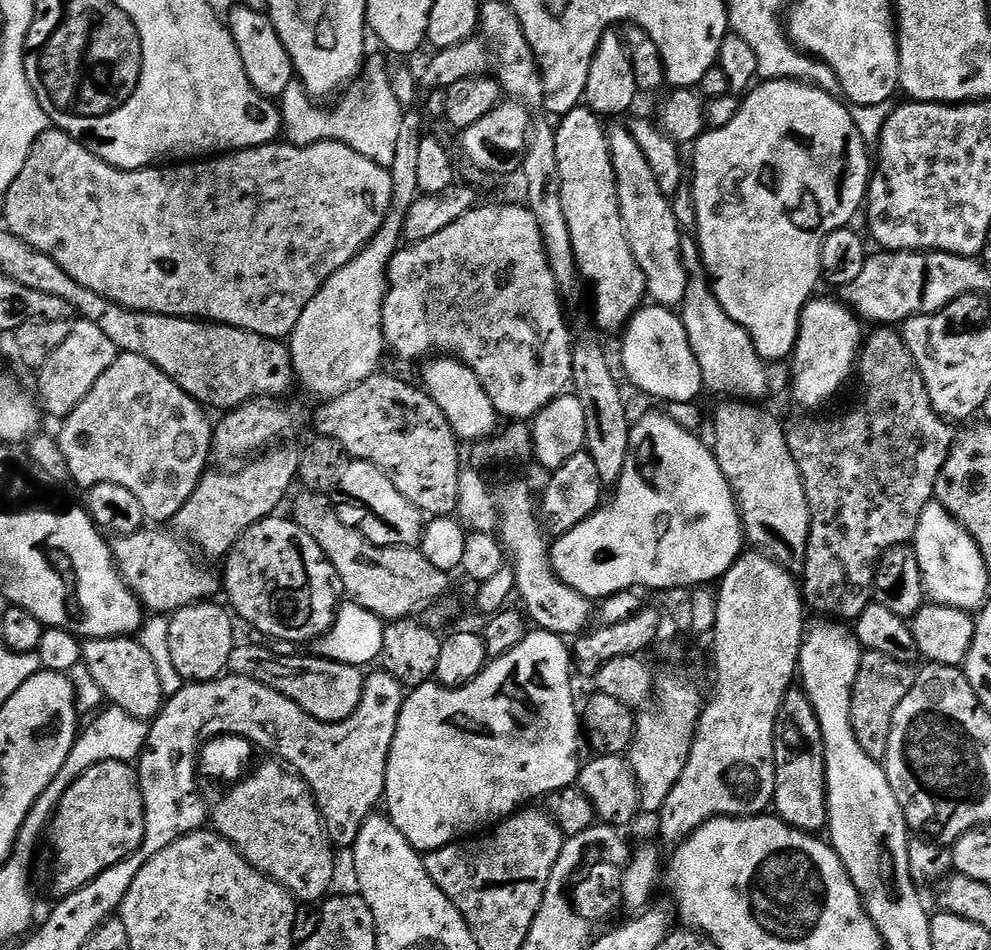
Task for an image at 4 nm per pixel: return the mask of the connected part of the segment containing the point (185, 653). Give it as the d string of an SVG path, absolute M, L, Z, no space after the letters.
M201 602L171 613L170 654L178 674L185 682L219 680L225 675L238 637L236 628L232 625L233 613L227 607L224 608L219 608L216 602Z

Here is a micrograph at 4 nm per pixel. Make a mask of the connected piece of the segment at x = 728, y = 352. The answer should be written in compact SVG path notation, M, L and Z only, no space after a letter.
M688 236L680 241L683 266L687 270L688 282L686 294L680 307L683 328L687 332L687 341L694 351L695 360L702 370L705 387L711 392L724 394L726 398L746 402L758 402L769 393L768 369L765 361L754 348L753 340L742 326L722 308L712 290L711 281L704 269L699 243Z

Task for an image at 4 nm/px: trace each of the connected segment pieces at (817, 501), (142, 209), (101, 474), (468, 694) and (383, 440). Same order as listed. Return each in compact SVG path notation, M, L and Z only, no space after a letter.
M880 326L867 333L863 341L858 357L858 376L860 372L860 384L864 387L864 397L853 406L849 412L841 416L828 416L825 420L815 420L815 415L804 414L797 424L788 424L788 445L790 454L794 454L794 462L798 462L798 474L802 474L802 486L806 490L806 502L810 506L810 538L806 546L806 562L802 573L802 595L804 603L824 618L835 618L840 622L854 622L873 603L872 583L878 562L886 550L890 550L899 544L907 544L915 537L918 530L918 518L922 518L922 510L926 510L928 504L933 503L936 491L936 479L951 453L952 444L956 440L957 429L944 417L939 416L930 402L930 394L926 394L926 382L922 382L922 374L906 346L903 335L895 327Z
M52 126L41 134L38 142L34 142L30 158L26 158L26 166L22 166L18 178L14 178L14 186L3 193L3 223L8 231L22 238L22 242L54 258L54 262L58 262L58 266L62 266L62 270L74 278L74 282L82 282L86 290L94 290L94 294L102 294L102 298L110 298L110 302L118 302L118 306L150 314L199 318L205 322L250 330L266 338L284 340L291 337L294 326L298 326L298 318L302 318L302 310L306 310L314 294L318 294L326 278L342 270L342 266L349 264L371 242L374 234L378 234L382 222L386 222L392 209L393 194L391 171L342 142L314 142L310 146L273 142L257 148L243 148L240 152L200 158L195 162L176 162L171 166L153 166L127 172L110 166L86 150L86 146L78 143L69 132Z
M119 353L114 366L110 366L110 370L106 370L106 374L102 374L102 378L98 378L98 382L94 382L94 388L90 390L90 394L86 394L86 398L82 398L82 402L78 402L78 406L71 414L63 417L61 424L64 425L61 426L60 432L58 431L58 439L62 458L66 458L68 476L81 490L93 488L102 482L114 482L114 486L126 486L126 490L130 490L130 494L134 494L134 498L138 498L138 502L142 502L145 521L156 526L167 525L176 517L178 510L182 510L182 506L186 506L190 494L194 494L194 490L200 484L200 479L209 467L214 424L213 421L208 421L207 414L209 415L205 405L199 404L190 394L186 394L186 390L182 390L166 374L162 374L162 370L158 370L158 366L154 366L154 362L146 362L146 358L138 358L138 354Z
M532 630L527 633L520 645L514 646L505 656L493 659L487 668L480 671L478 678L474 678L474 682L461 688L446 688L431 680L420 684L405 697L402 714L398 718L398 730L394 734L388 759L384 795L386 808L388 804L386 809L388 819L394 822L394 826L398 826L398 830L402 830L402 834L406 834L406 838L416 847L417 852L427 854L444 848L447 844L455 844L471 837L481 830L491 829L500 821L507 820L509 816L515 816L525 806L536 802L539 796L540 799L547 798L550 793L573 787L577 783L582 763L582 757L580 757L582 716L578 711L578 704L576 708L576 696L572 693L572 676L574 677L574 665L565 637Z
M377 374L366 378L362 382L358 382L358 386L354 386L350 390L346 390L341 396L334 397L333 400L325 400L319 405L321 408L316 412L316 432L326 438L334 438L334 442L338 442L342 446L345 457L354 460L365 460L374 466L378 466L378 470L382 470L382 474L386 474L386 478L390 478L390 482L394 482L394 490L398 490L398 494L402 494L402 498L406 498L406 502L414 502L414 506L418 506L418 510L423 512L425 517L435 518L437 516L452 516L458 506L458 482L462 465L460 465L460 448L461 441L456 439L454 430L450 426L450 422L446 422L446 414L442 414L442 410L438 410L428 393L423 387L407 384L404 380L399 380L396 376L383 376Z

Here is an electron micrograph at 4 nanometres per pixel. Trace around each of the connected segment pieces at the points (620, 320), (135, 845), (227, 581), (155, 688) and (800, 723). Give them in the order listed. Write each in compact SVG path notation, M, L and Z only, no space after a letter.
M581 106L570 110L570 114L559 117L555 125L556 130L556 153L558 154L558 171L562 177L562 207L566 214L566 225L569 226L570 240L573 242L574 258L580 271L581 277L585 281L592 280L592 312L596 315L596 324L604 332L623 333L624 329L632 320L632 315L640 311L648 296L648 287L646 286L646 274L642 274L642 266L634 259L634 250L630 250L630 242L626 238L626 230L622 222L620 213L620 203L618 202L618 190L616 189L616 176L614 172L614 162L611 161L611 150L608 145L608 133L606 131L605 121L596 113L591 112L587 106Z
M111 760L110 762L98 762L98 766L90 766L90 770L83 772L73 784L68 787L66 794L62 798L60 805L56 807L56 815L52 818L50 825L50 840L52 836L52 852L56 855L56 873L52 876L52 892L53 897L69 896L78 890L82 890L82 886L86 886L90 882L94 882L94 878L98 878L98 874L102 874L102 870L106 870L110 866L114 866L118 862L128 859L140 849L140 843L144 841L144 803L142 802L142 790L140 789L140 773L127 760Z
M273 514L258 521L244 531L242 538L238 538L223 564L222 588L226 596L228 592L227 603L231 611L262 635L272 640L285 640L288 644L311 645L324 636L334 622L336 610L342 603L340 579L326 554L322 554L322 546L318 546L318 542L314 542L314 538L310 538L295 520L283 520L280 514Z
M126 636L102 638L101 640L84 640L82 644L82 664L88 667L88 676L100 687L102 695L113 708L126 710L139 720L155 720L164 707L165 695L158 670L150 659L150 654L140 644L139 639Z
M803 687L788 689L774 726L775 815L799 832L820 834L829 827L826 758L824 757L822 727L818 715Z

